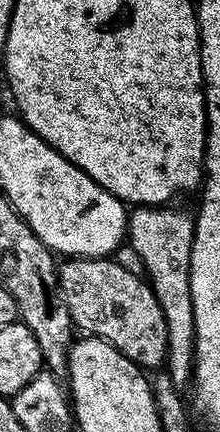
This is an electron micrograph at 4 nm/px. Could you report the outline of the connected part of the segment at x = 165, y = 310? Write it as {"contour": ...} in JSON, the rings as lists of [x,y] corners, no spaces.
{"contour":[[[143,204],[127,216],[127,244],[145,267],[144,275],[159,302],[163,322],[167,322],[167,373],[178,390],[188,389],[193,379],[195,354],[195,312],[191,306],[189,271],[193,245],[193,221],[181,208]]]}

